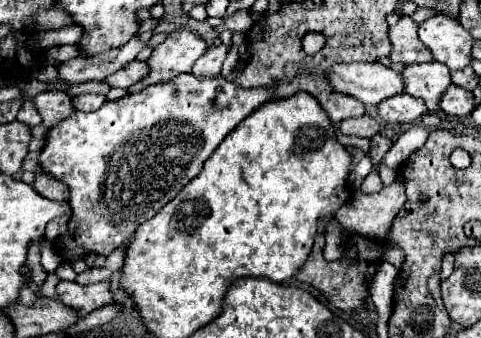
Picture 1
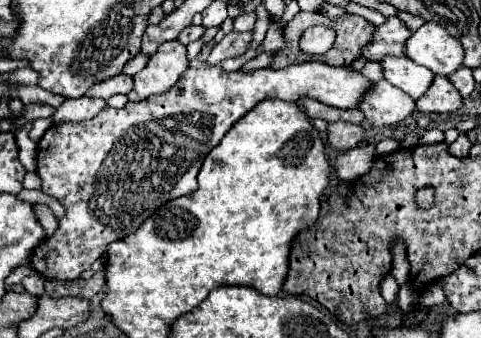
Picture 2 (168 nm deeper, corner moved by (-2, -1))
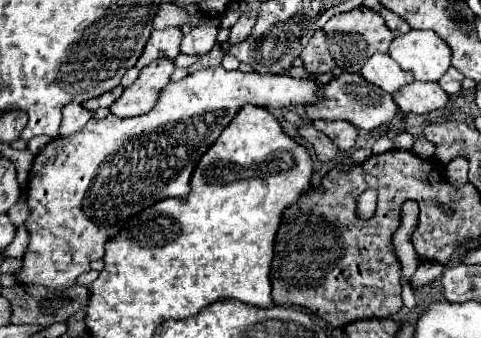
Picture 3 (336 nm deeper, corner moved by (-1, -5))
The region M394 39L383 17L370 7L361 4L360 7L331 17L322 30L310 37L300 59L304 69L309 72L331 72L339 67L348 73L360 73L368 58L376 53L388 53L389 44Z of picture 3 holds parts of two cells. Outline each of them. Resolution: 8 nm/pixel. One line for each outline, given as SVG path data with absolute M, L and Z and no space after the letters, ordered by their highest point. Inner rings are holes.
M364 4L352 11L334 15L322 27L322 31L327 38L327 48L336 67L348 73L360 73L368 58L376 53L388 53L389 44L394 39L383 17Z
M322 30L310 37L305 50L301 52L300 59L303 60L304 69L309 72L331 72L336 67L333 56L327 48L327 38Z

